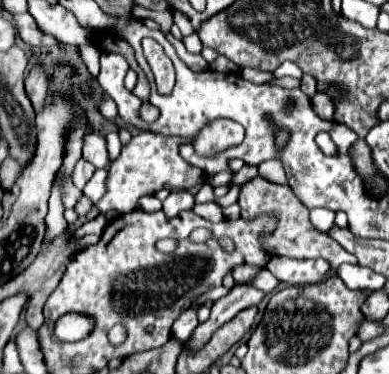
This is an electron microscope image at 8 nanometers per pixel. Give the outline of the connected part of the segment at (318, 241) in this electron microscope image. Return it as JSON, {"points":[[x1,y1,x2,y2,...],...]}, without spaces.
{"points":[[254,177,252,181,248,181,242,187,240,199,238,199,240,207,242,207,242,219,252,219,258,213,268,213,268,211,278,211,280,221,276,231,264,239,264,247,268,253,272,255,286,255,286,257,294,257,294,259,326,259,330,261,332,269,338,269,342,263,352,263,356,265,356,257,350,255,340,243,336,243,332,237,322,235,320,231,314,231,310,219,308,219,308,209,302,207,300,199,290,191,288,185,274,185,270,181,266,181,264,177]]}

